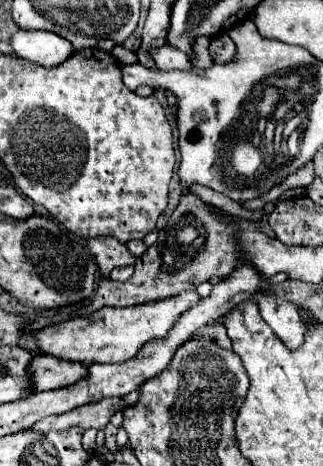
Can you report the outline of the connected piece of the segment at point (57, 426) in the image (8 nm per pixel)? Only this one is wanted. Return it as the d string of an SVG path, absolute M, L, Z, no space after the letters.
M103 397L101 401L93 401L87 403L83 407L71 409L67 413L61 415L51 415L45 417L43 421L39 421L33 429L41 429L43 433L55 429L55 431L63 431L69 429L73 425L81 427L81 429L105 429L105 425L109 423L109 417L117 411L123 411L127 405L123 401L123 397Z

